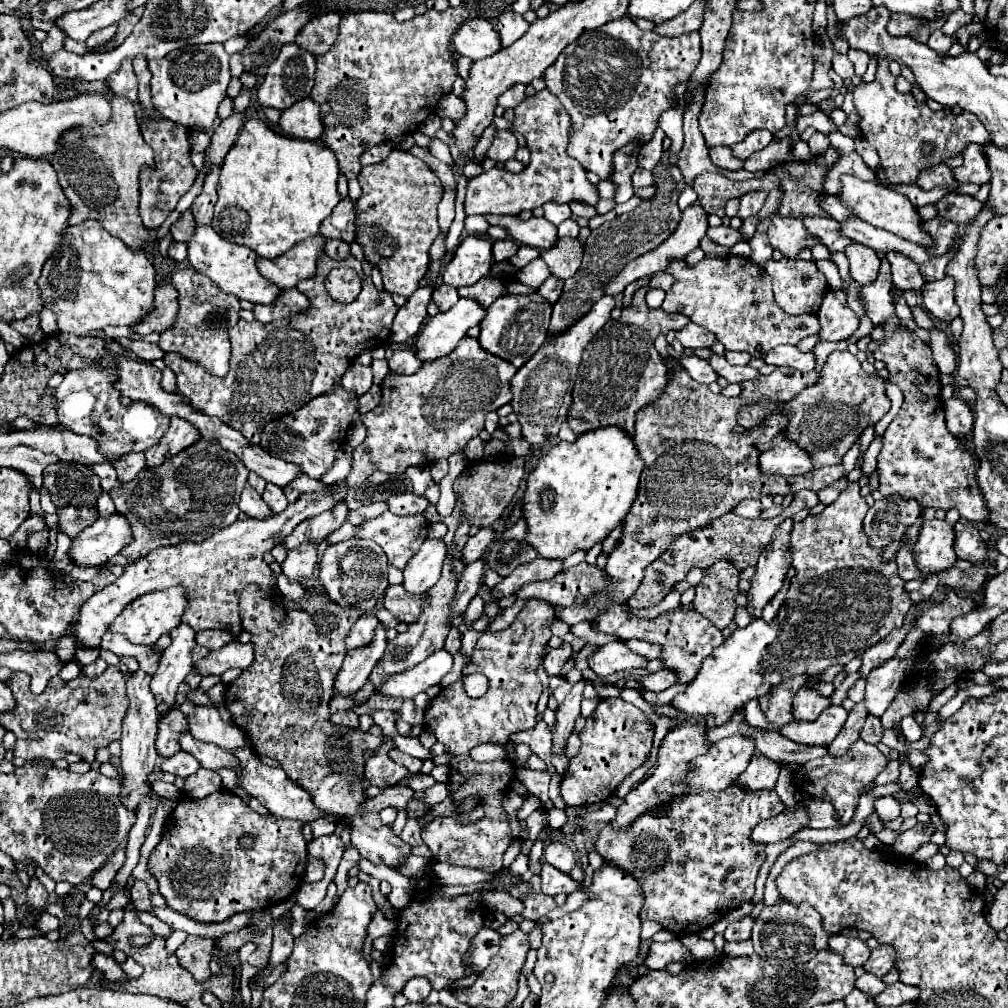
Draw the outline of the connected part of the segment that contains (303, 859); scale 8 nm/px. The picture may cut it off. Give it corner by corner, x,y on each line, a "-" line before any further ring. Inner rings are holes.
220,790
220,794
210,794
208,798
202,798
202,800
196,800
196,798
182,798
178,800
178,806
168,814
166,822
164,822
164,832
162,832
162,840
158,842
158,846
152,850
150,858
148,858
148,870
154,874
154,878
158,880
158,886
160,886
160,894
164,896
168,908
196,920
196,922
204,922
204,924
210,924
210,922
224,922
228,918
232,918
234,914
240,914
240,912
254,912
254,910
262,910
262,908
270,908
274,904
280,904
280,902
286,902
292,894
298,892
298,888
302,886
304,882
304,872
306,872
306,862
308,862
308,852
306,852
306,840
302,836
302,826
304,822
292,822
288,818
276,818
274,814
258,814
254,810
250,810
242,798
238,798
236,794
232,794
230,790
-
244,836
250,836
252,838
252,846
244,848
240,844
240,840

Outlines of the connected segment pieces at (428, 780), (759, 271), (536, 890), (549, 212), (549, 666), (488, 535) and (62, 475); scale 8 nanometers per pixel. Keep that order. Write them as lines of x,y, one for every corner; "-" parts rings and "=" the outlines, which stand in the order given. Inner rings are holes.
416,774
416,776
412,776
412,778
406,780
406,786
412,788
412,790
416,790
416,792
426,790
426,788
432,786
432,784
434,784
434,778
428,776
428,774
=
742,256
702,258
694,266
688,266
686,260
672,260
668,262
666,272
674,276
674,284
666,290
662,308
670,314
686,314
694,324
716,334
718,342
722,342
726,350
762,356
780,344
796,344
802,338
820,332
816,316
790,316
776,306
772,278
768,278
768,272
=
534,875
529,883
531,893
523,900
524,910
521,915
525,919
538,921
552,909
556,908
556,900
552,896
542,894
541,881
538,875
=
546,202
544,206
544,218
550,220
554,226
558,226
560,222
570,218
570,206
568,204
556,204
556,202
=
562,644
560,648
550,650
550,654
542,662
544,668
546,668
546,672
548,672
548,676
558,676
570,654
572,654
572,646
570,644
=
486,526
486,528
480,528
476,536
468,538
468,542
466,542
466,546
464,546
464,552
462,552
464,564
470,564
470,562
480,560
480,558
484,556
484,552
488,550
490,542
494,540
494,536
496,536
496,534
494,534
494,528
492,528
492,526
=
56,462
44,468
44,486
52,494
56,508
68,504
96,502
102,488
100,480
76,462

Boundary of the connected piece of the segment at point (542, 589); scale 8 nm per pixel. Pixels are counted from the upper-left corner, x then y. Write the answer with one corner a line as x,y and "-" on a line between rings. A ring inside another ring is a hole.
586,562
556,574
552,580
532,582
522,586
518,598
538,598
558,606
572,606
576,602
584,602
588,596
598,594
606,584
606,572
590,566

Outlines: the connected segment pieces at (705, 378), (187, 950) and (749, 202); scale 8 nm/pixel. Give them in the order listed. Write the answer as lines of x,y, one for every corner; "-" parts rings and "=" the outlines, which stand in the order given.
684,354
682,356
682,364
684,364
684,368
686,368
686,372
696,380
696,382
702,382
702,384
712,384
712,382
716,382
716,372
712,370
712,366
706,362
706,360
702,360
702,358
696,358
696,356
688,356
688,354
=
188,936
186,942
176,950
176,958
180,966
184,966
192,976
196,976
196,982
206,982
210,978
209,963
215,941
210,938
198,938
198,936
=
756,190
756,192
748,192
740,198
740,210
738,210
738,216
740,218
748,218
748,216
754,216
760,212
762,204
764,204
764,198
766,198
766,192
764,190

